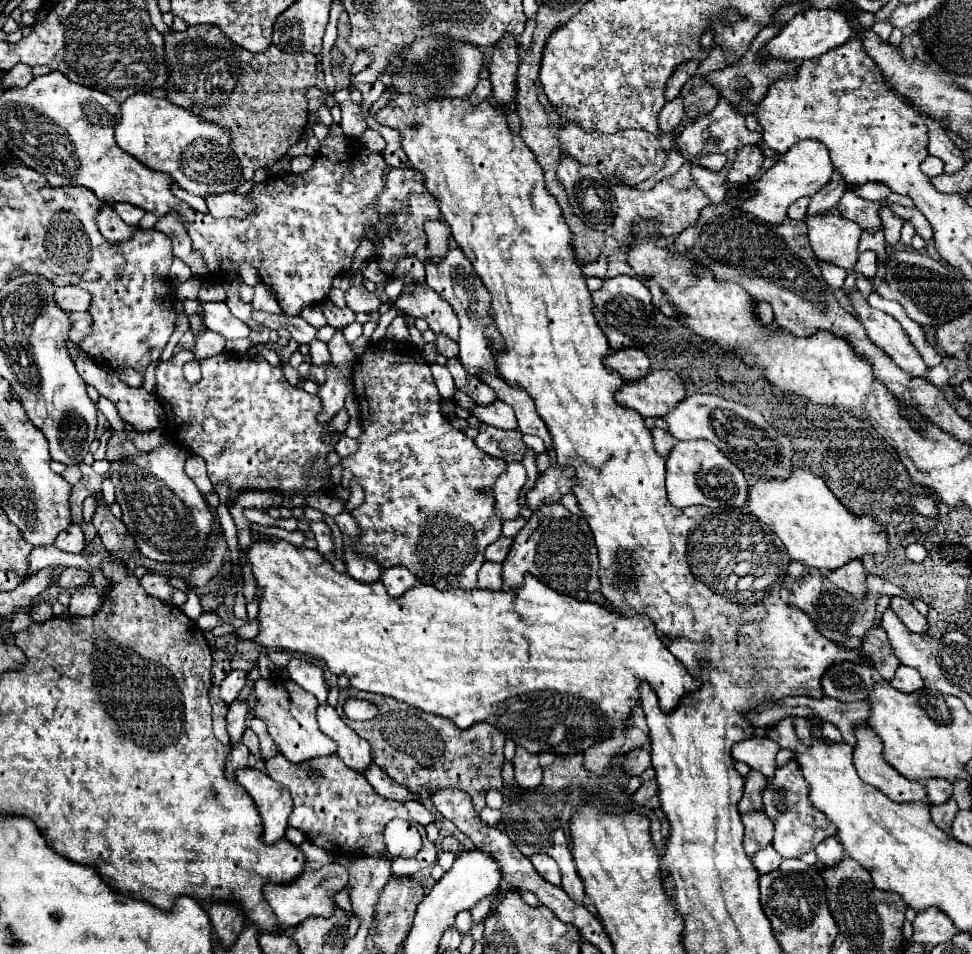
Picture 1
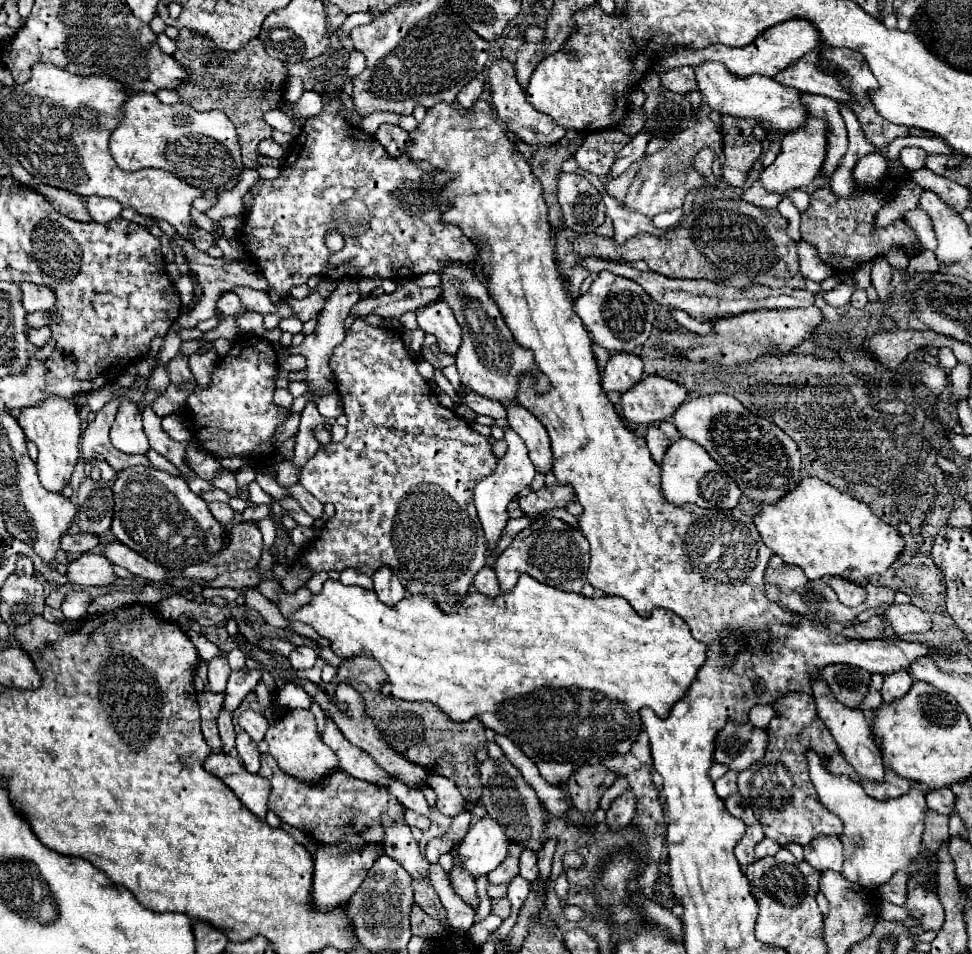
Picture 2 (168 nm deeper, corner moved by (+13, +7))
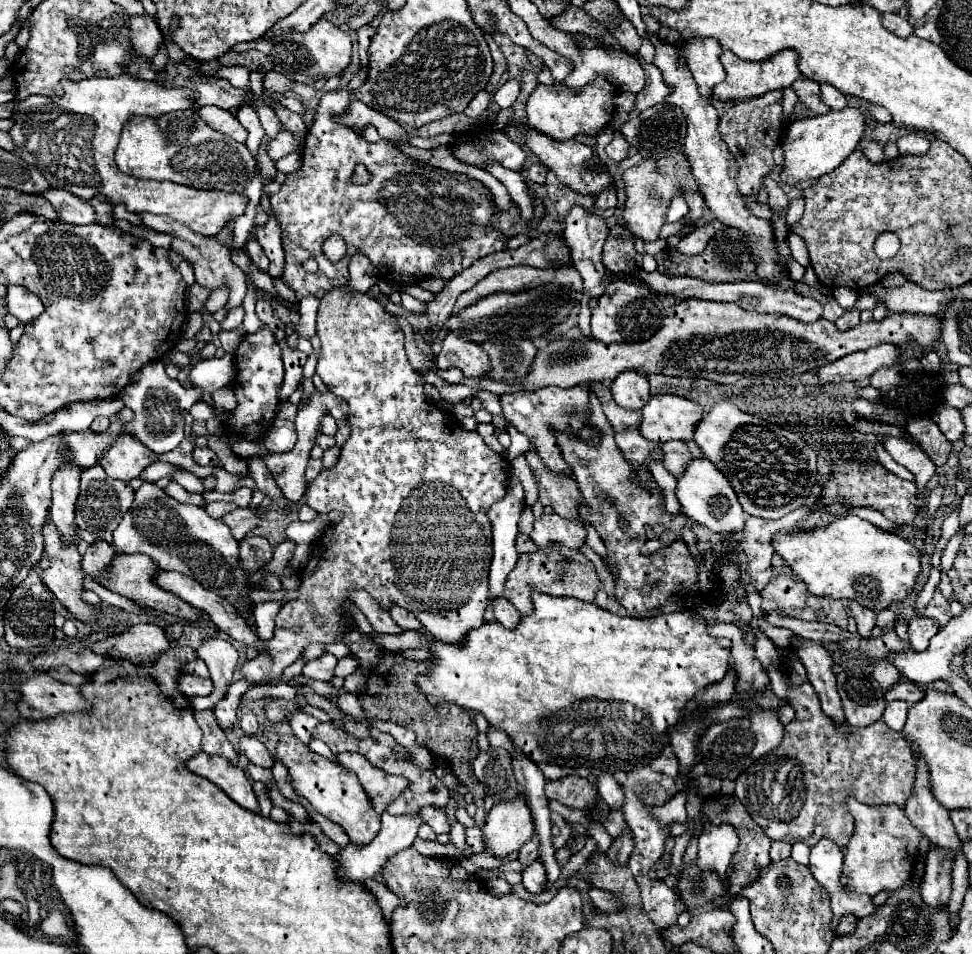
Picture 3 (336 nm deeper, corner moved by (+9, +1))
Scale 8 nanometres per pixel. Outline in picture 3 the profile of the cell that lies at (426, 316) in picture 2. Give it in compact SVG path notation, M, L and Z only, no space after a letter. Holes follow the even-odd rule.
M448 334L442 352L436 356L436 366L446 368L460 368L464 376L482 376L490 370L490 356L472 342L462 342L456 334Z

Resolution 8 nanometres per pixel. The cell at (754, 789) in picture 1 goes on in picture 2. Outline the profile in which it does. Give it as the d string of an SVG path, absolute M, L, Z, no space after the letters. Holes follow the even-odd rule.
M730 770L728 774L724 774L720 780L716 780L716 792L720 798L728 798L730 794L736 794L738 792L738 784L736 784L736 778L738 778L738 770Z

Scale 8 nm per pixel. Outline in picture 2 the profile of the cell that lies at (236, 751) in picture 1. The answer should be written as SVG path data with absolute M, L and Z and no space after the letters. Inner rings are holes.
M220 710L218 714L218 730L220 730L220 738L222 738L222 752L228 754L234 748L234 724L232 724L232 714Z

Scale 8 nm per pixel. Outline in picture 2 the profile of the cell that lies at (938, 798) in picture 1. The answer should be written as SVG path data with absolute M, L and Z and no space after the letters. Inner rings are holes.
M938 788L938 790L930 790L926 794L926 804L930 810L936 810L940 814L950 814L954 810L954 794L950 788Z

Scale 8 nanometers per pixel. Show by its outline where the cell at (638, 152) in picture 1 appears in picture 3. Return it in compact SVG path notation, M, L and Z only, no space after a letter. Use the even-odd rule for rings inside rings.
M618 134L608 146L606 146L606 154L614 160L614 162L620 162L628 156L628 142L624 142L624 138Z

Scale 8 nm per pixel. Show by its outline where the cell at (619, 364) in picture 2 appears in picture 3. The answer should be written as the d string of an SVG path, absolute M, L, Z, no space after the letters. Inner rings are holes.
M632 370L622 372L612 384L610 384L612 396L614 400L628 410L640 410L648 398L650 398L650 390L648 390L648 380L646 376L640 376Z

